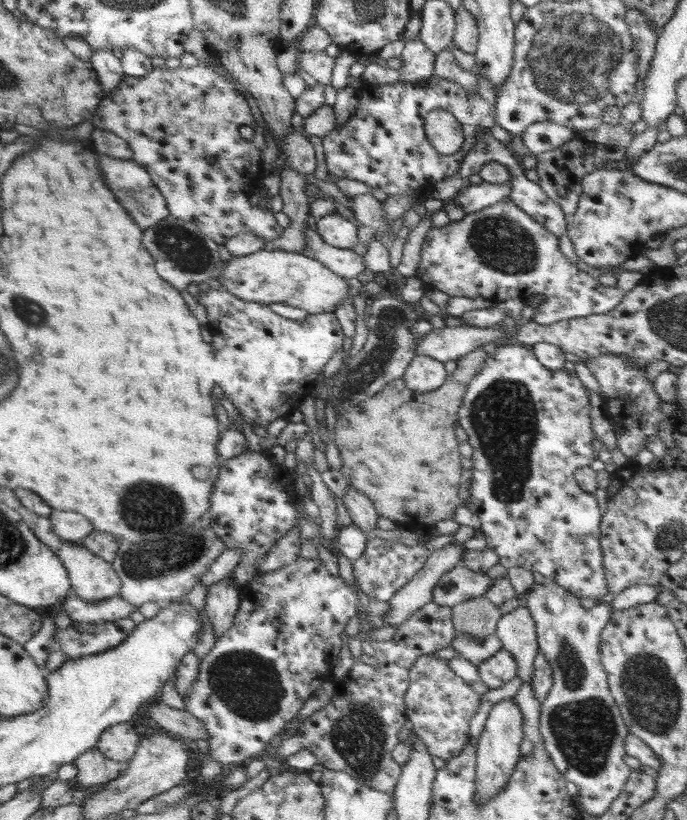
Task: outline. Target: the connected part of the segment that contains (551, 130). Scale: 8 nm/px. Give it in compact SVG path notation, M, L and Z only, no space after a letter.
M539 122L529 126L529 130L523 134L523 144L535 154L549 154L549 152L557 152L561 144L573 138L575 138L575 132L571 132L569 128L563 128L561 124Z

